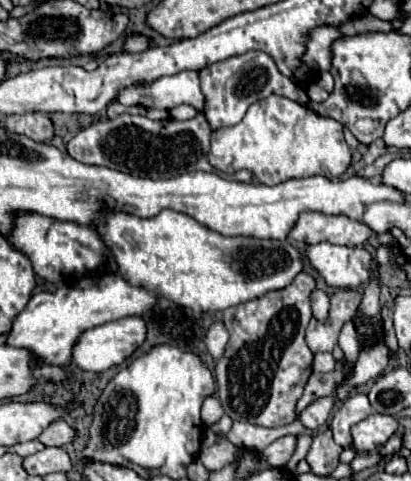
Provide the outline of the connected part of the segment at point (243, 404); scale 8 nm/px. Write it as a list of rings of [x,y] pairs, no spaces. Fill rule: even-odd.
[[[299,273],[291,285],[223,311],[229,341],[215,365],[215,379],[217,397],[225,415],[233,421],[261,427],[283,427],[295,421],[295,403],[303,393],[313,363],[313,353],[305,343],[305,327],[311,319],[309,293],[313,289],[313,277]]]

